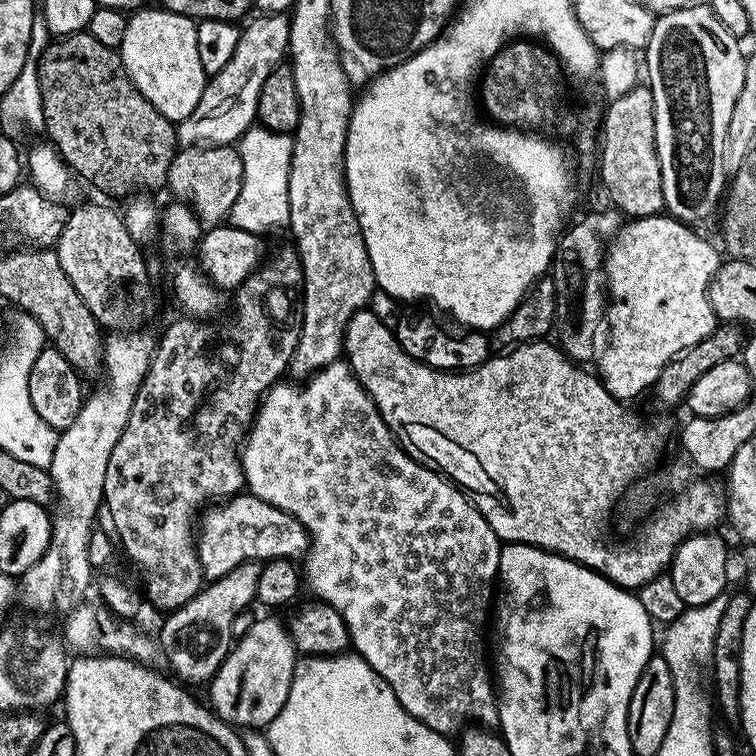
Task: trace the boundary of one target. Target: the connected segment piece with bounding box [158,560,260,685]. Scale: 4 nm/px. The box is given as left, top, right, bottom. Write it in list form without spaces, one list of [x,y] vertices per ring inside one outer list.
[[[257,561],[242,562],[234,566],[230,574],[205,583],[198,595],[190,598],[190,602],[186,602],[174,612],[167,613],[165,620],[168,621],[165,622],[160,636],[158,635],[158,643],[163,659],[168,659],[169,666],[177,672],[175,675],[181,681],[189,680],[192,684],[203,685],[211,680],[218,666],[222,666],[234,643],[230,634],[230,622],[234,622],[239,612],[253,607],[259,573],[260,564]]]

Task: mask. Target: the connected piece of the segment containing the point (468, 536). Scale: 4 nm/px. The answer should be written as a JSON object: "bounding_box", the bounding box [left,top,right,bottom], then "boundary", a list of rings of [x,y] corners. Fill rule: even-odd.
{"bounding_box":[240,358,502,737],"boundary":[[[341,358],[335,360],[332,364],[327,364],[319,372],[312,373],[303,381],[304,388],[295,388],[292,384],[284,384],[285,382],[277,382],[272,385],[264,394],[263,400],[260,402],[260,407],[256,409],[256,415],[253,419],[251,428],[246,433],[246,439],[242,445],[240,454],[240,464],[244,468],[244,483],[247,491],[251,495],[256,496],[262,502],[266,502],[270,506],[274,506],[278,510],[282,510],[286,514],[290,514],[308,531],[309,546],[306,555],[302,560],[302,576],[308,584],[312,587],[313,597],[319,598],[323,603],[334,606],[342,614],[342,618],[346,622],[346,630],[352,639],[351,647],[354,649],[355,655],[361,656],[367,664],[372,667],[374,671],[387,684],[390,690],[394,690],[394,694],[398,698],[398,702],[402,702],[402,706],[414,718],[418,718],[426,726],[430,726],[430,730],[441,732],[443,736],[451,737],[453,734],[459,733],[461,729],[468,725],[483,726],[489,730],[495,729],[500,723],[500,705],[498,703],[498,692],[494,687],[494,680],[488,677],[488,660],[484,657],[484,623],[488,620],[488,603],[492,600],[492,588],[494,592],[494,585],[498,580],[498,573],[500,571],[500,549],[502,547],[501,540],[494,534],[494,530],[486,522],[486,518],[482,518],[482,514],[472,504],[471,499],[457,485],[449,482],[441,473],[422,466],[414,458],[410,458],[405,454],[404,449],[396,442],[395,436],[392,435],[391,430],[386,426],[386,422],[380,416],[376,404],[370,398],[370,394],[360,383],[356,381],[356,375],[352,372],[352,367],[348,364],[347,359]]]}

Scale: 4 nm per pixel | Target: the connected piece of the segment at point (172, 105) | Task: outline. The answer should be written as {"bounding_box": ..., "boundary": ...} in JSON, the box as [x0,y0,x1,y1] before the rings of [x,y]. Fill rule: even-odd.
{"bounding_box":[118,6,206,122],"boundary":[[[144,6],[128,16],[126,38],[122,38],[122,46],[118,49],[126,74],[134,82],[137,90],[144,95],[146,102],[150,102],[150,106],[154,106],[158,114],[173,122],[185,120],[190,118],[190,114],[194,114],[194,106],[198,106],[198,98],[202,98],[202,90],[206,83],[202,61],[198,58],[196,25],[197,21],[191,16],[167,12],[165,8],[159,6],[153,8]]]}

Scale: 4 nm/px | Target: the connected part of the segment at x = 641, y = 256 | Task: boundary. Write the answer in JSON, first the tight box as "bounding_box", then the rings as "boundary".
{"bounding_box":[598,214,722,402],"boundary":[[[661,214],[658,216],[642,216],[639,218],[632,218],[627,221],[621,227],[620,231],[617,232],[616,237],[612,239],[612,243],[608,245],[608,254],[604,258],[604,275],[606,277],[606,336],[608,332],[608,349],[603,352],[602,355],[599,357],[600,360],[600,372],[598,371],[599,379],[602,381],[604,385],[604,389],[607,390],[608,393],[610,393],[612,396],[616,397],[617,400],[621,402],[629,402],[628,400],[632,400],[635,398],[636,395],[639,394],[640,391],[643,390],[643,388],[651,389],[653,385],[656,383],[656,379],[658,378],[658,374],[662,370],[662,366],[666,366],[666,362],[670,362],[673,358],[678,355],[680,352],[684,352],[689,348],[690,346],[694,346],[698,342],[702,342],[702,338],[706,338],[710,333],[712,333],[716,327],[718,327],[718,321],[716,318],[716,315],[714,314],[714,310],[710,306],[710,302],[708,301],[708,284],[712,280],[712,275],[720,269],[720,265],[722,263],[722,256],[721,253],[718,251],[716,253],[716,248],[714,245],[711,244],[708,240],[703,240],[702,237],[699,236],[698,233],[696,233],[697,229],[695,227],[689,226],[687,224],[684,224],[681,220],[676,220],[673,218],[673,216],[667,215],[667,214]]]}

